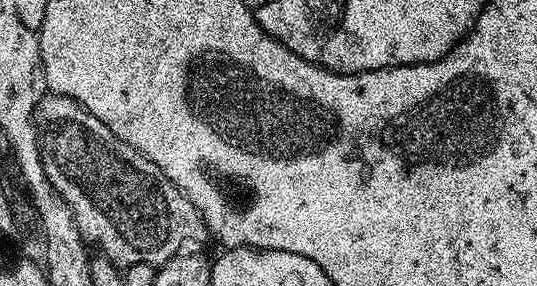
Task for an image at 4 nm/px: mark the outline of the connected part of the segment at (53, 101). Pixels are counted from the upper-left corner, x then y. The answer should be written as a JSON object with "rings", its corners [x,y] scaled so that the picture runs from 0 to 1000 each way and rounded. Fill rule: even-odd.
{"rings":[[[89,329],[82,336],[73,378],[65,388],[65,451],[73,462],[73,535],[76,538],[76,566],[84,580],[84,608],[91,622],[91,636],[99,650],[99,664],[106,664],[106,678],[132,724],[132,745],[140,766],[140,787],[156,843],[171,871],[182,874],[190,892],[201,895],[212,923],[235,930],[238,923],[253,923],[255,916],[270,916],[272,923],[287,923],[302,930],[313,909],[320,909],[326,895],[335,892],[343,878],[341,853],[348,853],[354,839],[371,839],[382,825],[382,787],[371,738],[359,720],[359,706],[352,706],[352,692],[341,682],[341,668],[322,636],[315,636],[315,622],[307,622],[307,608],[300,608],[300,594],[285,566],[277,566],[277,552],[270,552],[253,517],[240,510],[233,497],[225,497],[225,483],[218,483],[210,469],[210,455],[203,455],[203,441],[196,441],[196,427],[188,427],[166,385],[158,385],[153,364],[140,350],[132,350],[127,336],[104,336]]]}

